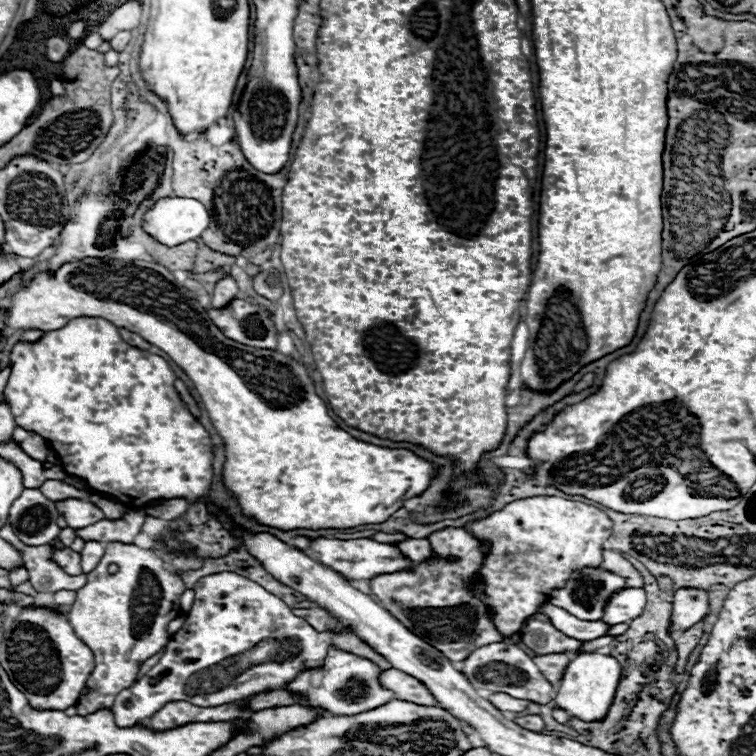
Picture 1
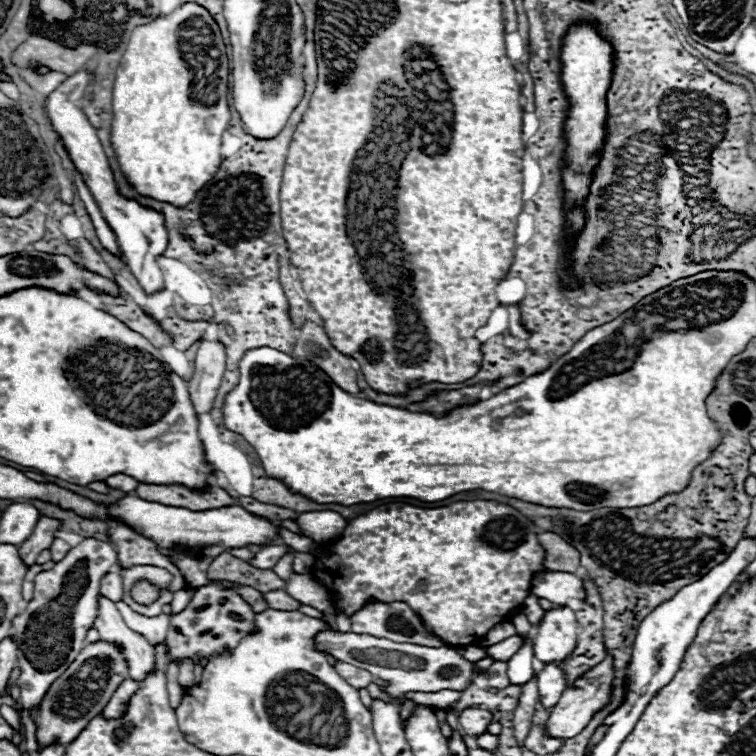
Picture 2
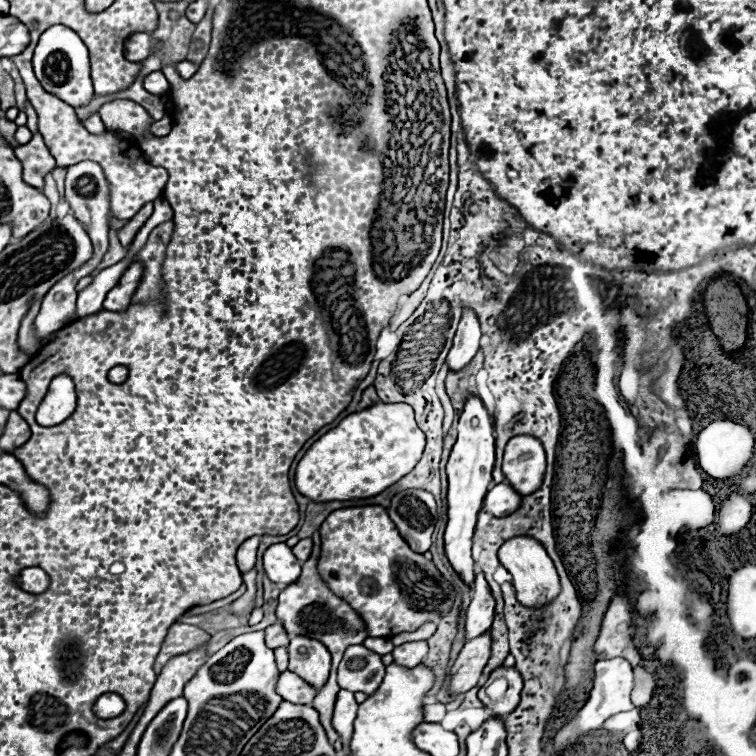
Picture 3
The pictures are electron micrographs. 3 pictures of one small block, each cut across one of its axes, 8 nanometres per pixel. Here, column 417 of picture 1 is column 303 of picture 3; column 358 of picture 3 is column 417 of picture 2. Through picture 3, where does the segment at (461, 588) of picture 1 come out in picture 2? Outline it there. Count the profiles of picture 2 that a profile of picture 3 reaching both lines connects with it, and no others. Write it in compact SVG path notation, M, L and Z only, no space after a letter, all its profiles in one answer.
M368 602L360 612L352 616L352 632L388 638L394 642L444 644L438 636L424 630L418 614L412 612L404 602Z

